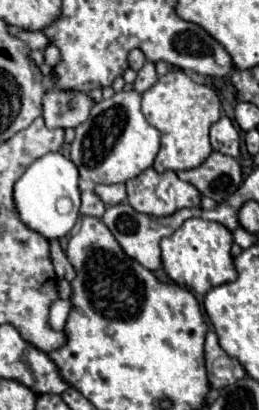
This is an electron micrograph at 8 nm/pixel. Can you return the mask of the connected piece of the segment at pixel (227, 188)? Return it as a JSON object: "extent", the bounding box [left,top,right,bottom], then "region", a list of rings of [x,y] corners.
{"extent":[178,152,242,202],"region":[[[212,152],[198,168],[178,172],[178,178],[194,184],[202,196],[224,202],[224,198],[230,198],[240,188],[242,170],[232,156]]]}

